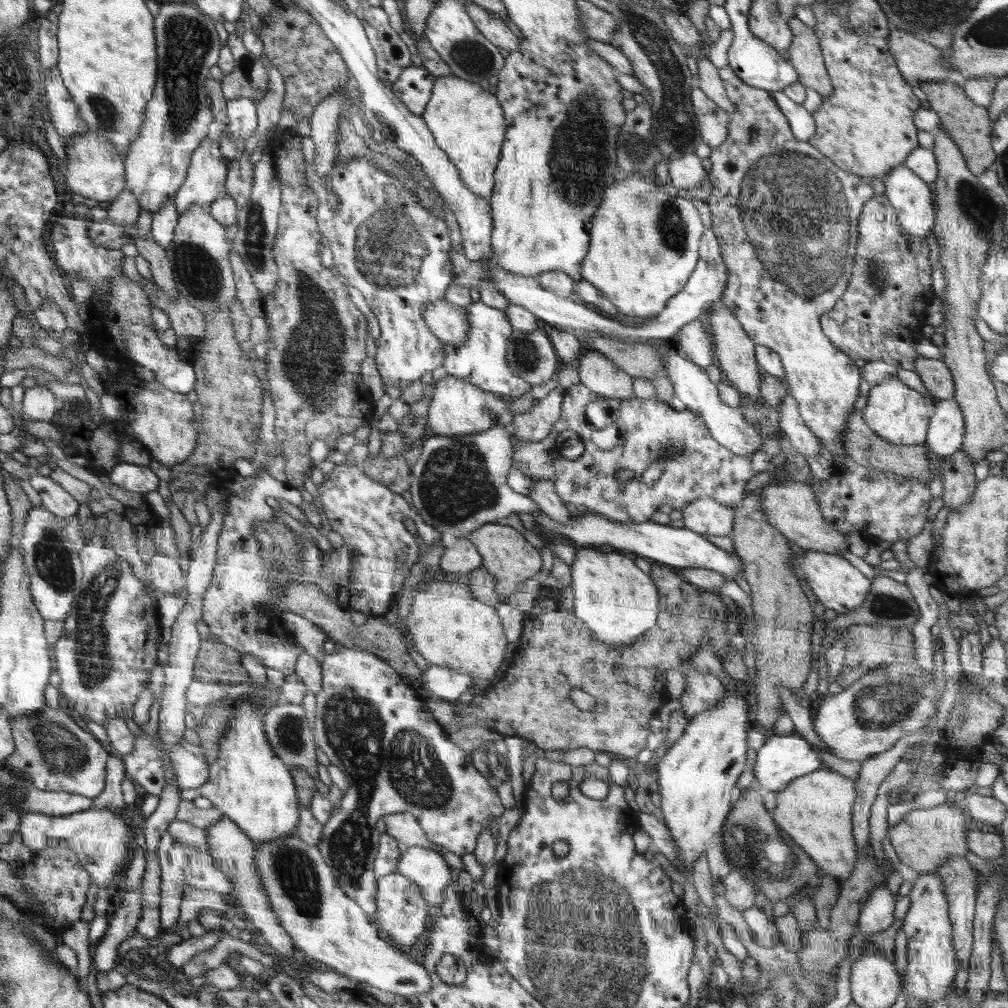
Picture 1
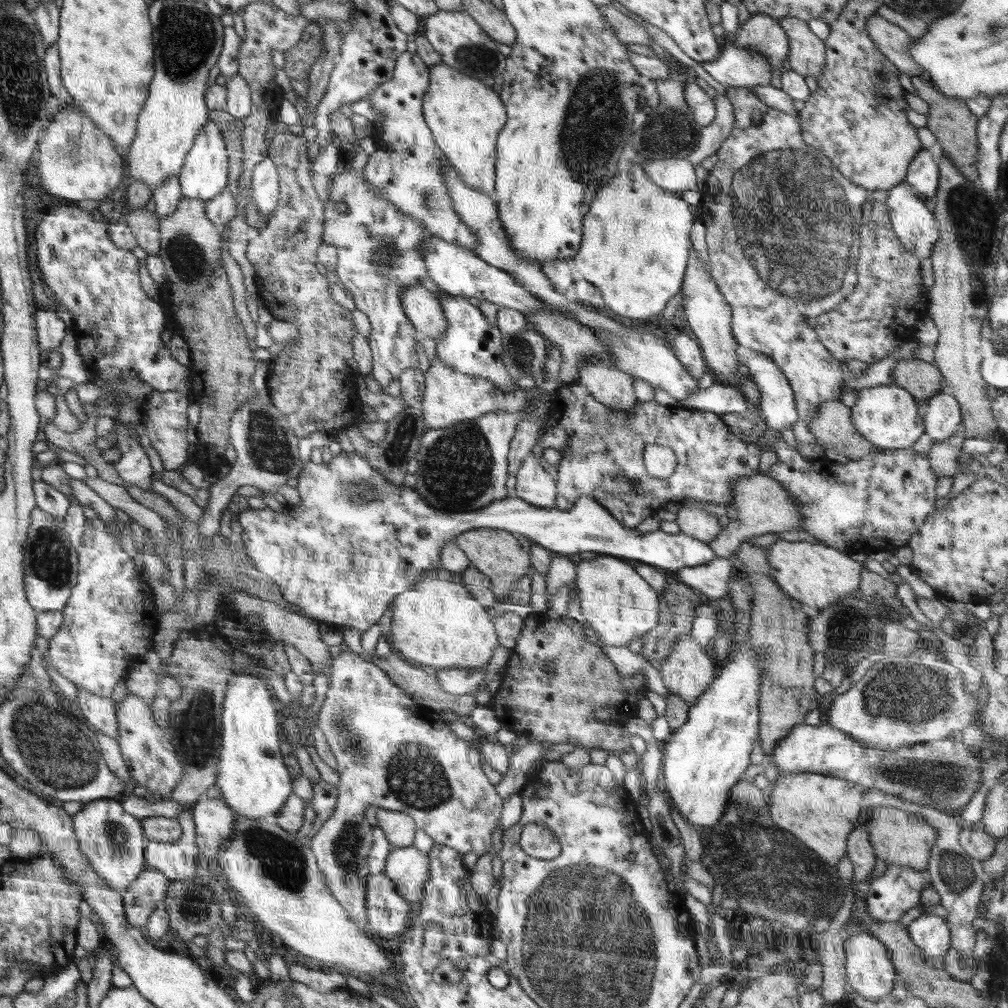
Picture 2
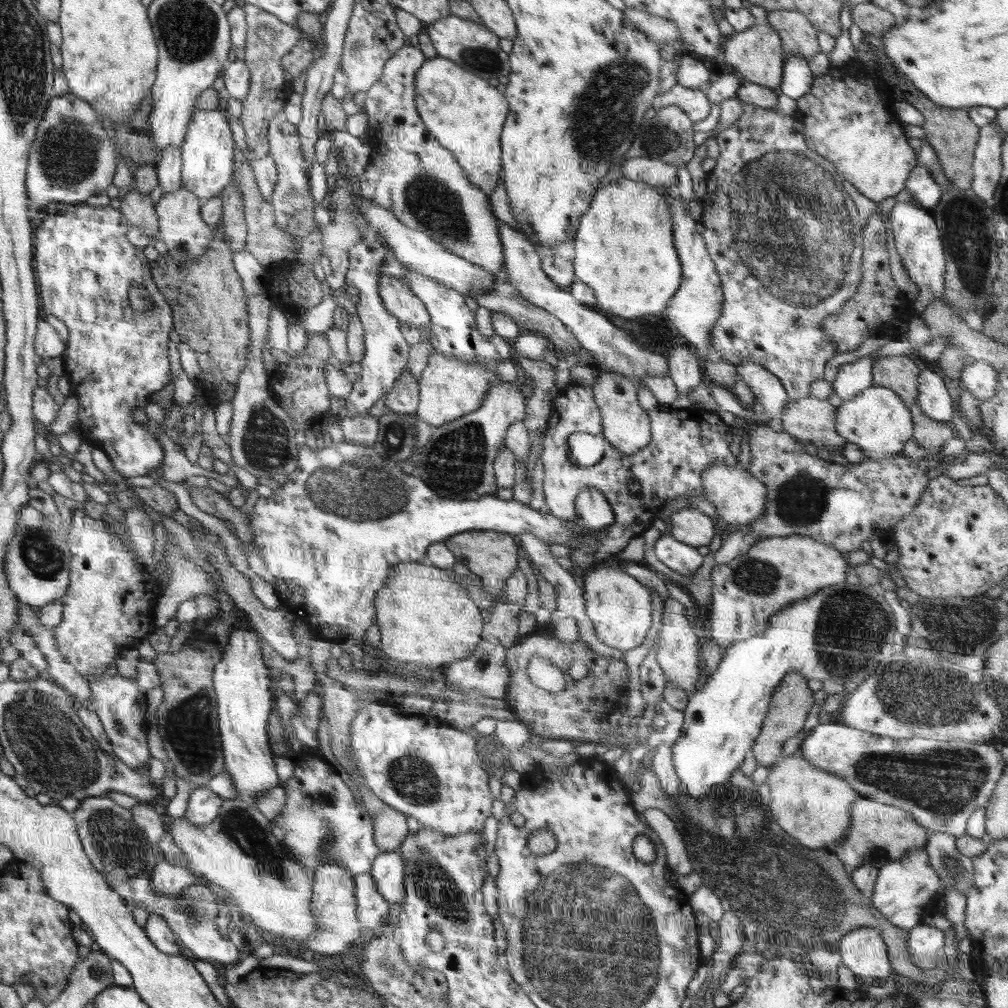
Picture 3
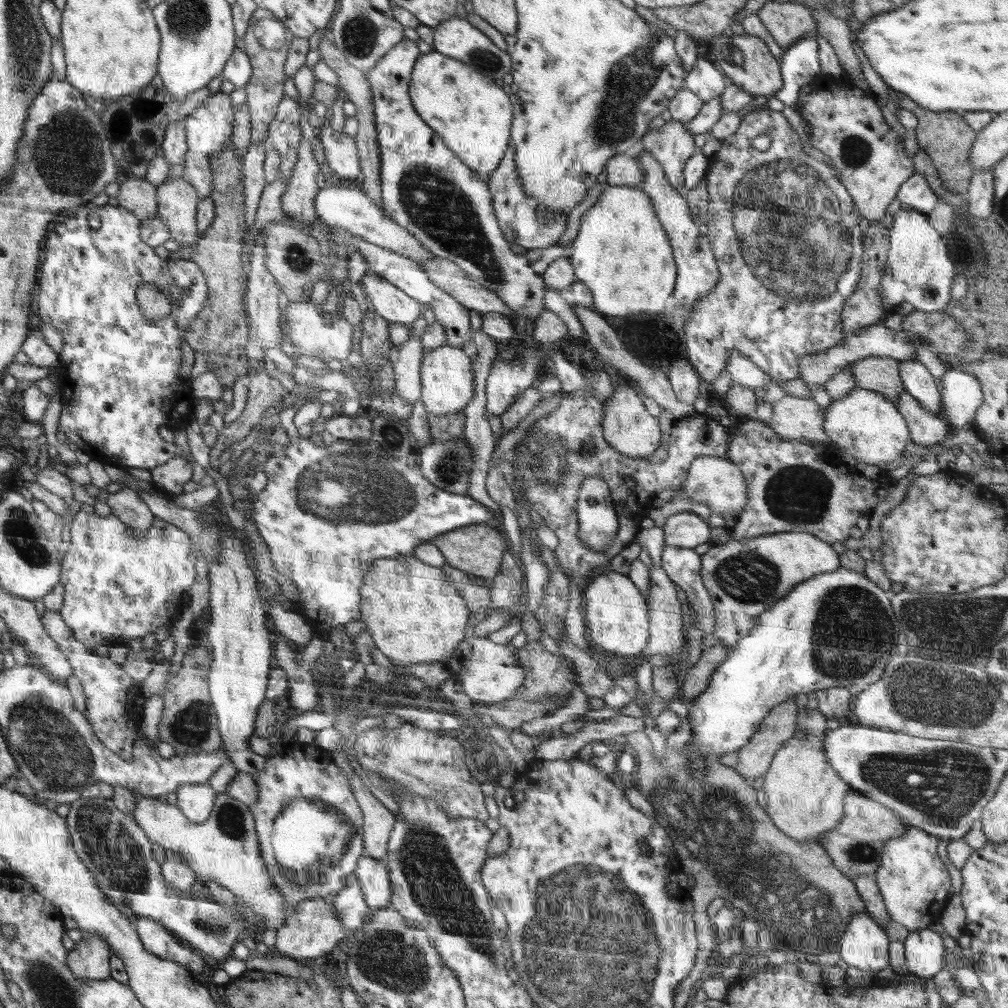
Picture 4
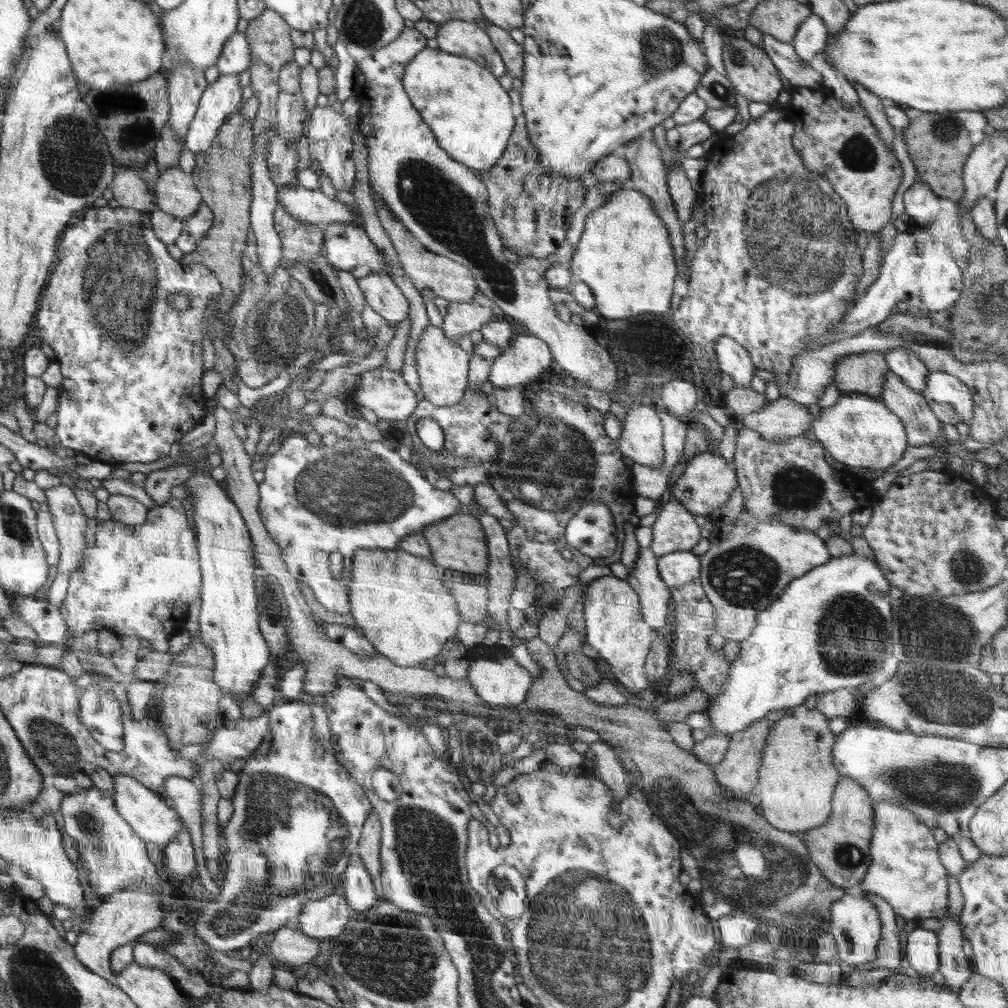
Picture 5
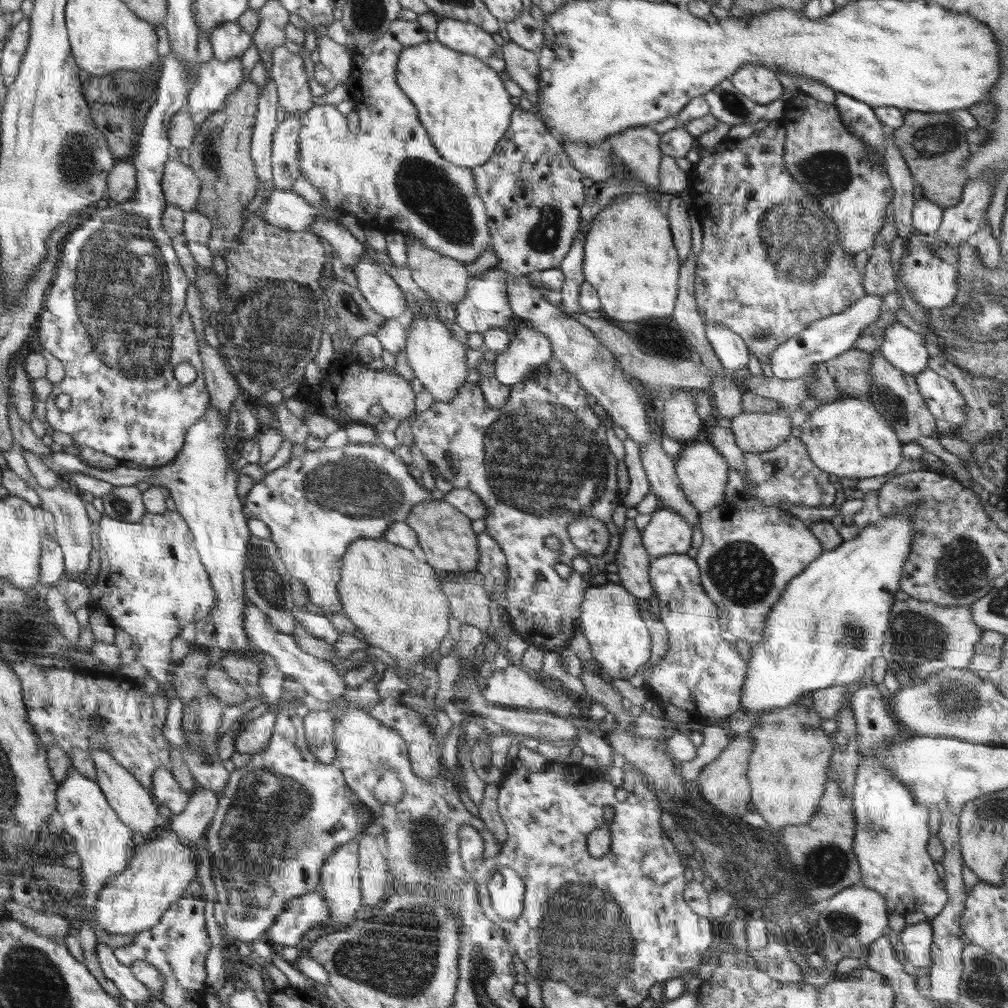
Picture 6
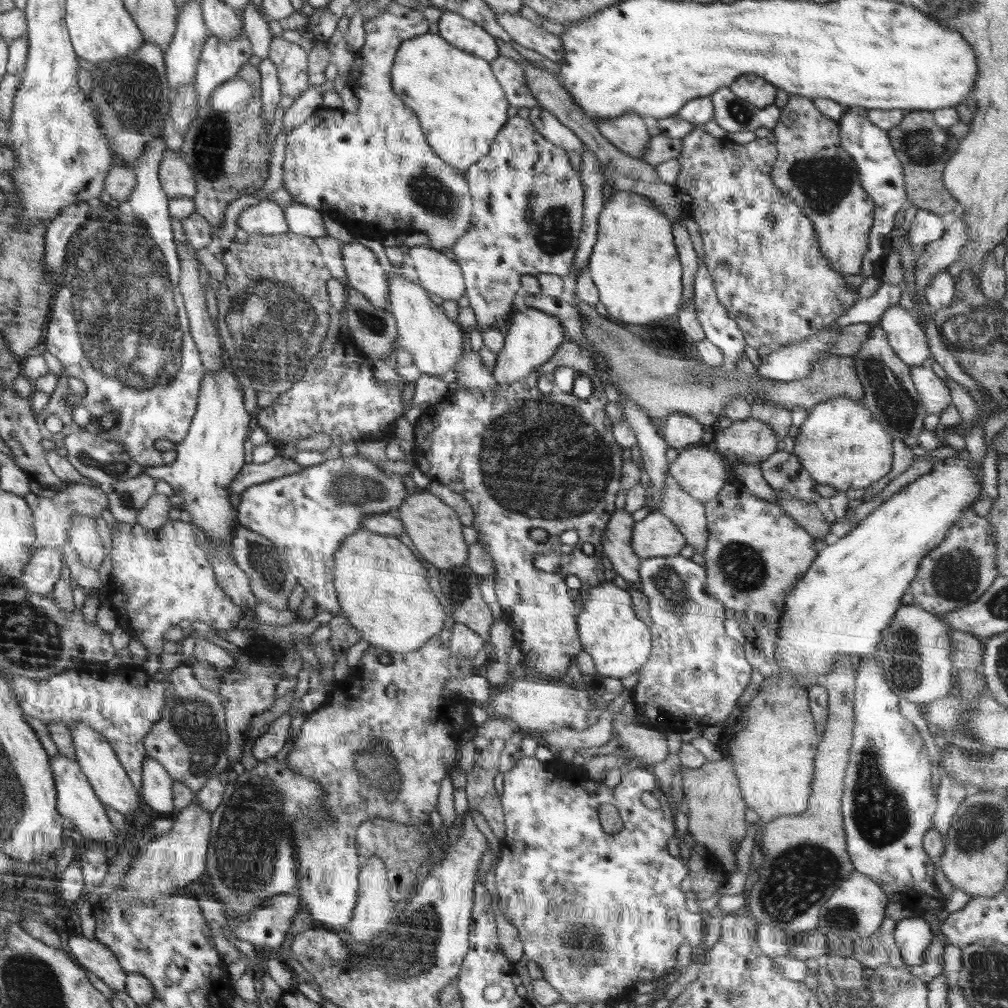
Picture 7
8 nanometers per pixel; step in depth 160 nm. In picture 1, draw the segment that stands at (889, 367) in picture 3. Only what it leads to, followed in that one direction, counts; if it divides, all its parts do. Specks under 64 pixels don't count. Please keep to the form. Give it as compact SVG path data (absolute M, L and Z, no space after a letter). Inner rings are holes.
M918 357L913 371L918 374L931 396L937 397L938 400L951 399L954 396L954 381L942 360Z

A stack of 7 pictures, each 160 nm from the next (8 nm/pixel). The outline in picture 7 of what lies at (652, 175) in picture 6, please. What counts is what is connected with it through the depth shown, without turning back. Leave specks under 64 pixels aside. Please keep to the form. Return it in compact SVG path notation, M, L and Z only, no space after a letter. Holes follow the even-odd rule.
M628 112L620 118L608 122L598 120L594 124L600 134L615 148L642 161L648 142L652 138L643 119L636 112Z

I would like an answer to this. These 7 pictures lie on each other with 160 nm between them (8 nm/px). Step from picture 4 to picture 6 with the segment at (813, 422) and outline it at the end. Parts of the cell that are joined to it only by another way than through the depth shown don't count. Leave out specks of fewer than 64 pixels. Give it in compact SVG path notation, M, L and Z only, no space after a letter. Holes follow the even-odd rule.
M789 411L743 412L732 418L730 430L742 452L766 452L783 443L792 430Z

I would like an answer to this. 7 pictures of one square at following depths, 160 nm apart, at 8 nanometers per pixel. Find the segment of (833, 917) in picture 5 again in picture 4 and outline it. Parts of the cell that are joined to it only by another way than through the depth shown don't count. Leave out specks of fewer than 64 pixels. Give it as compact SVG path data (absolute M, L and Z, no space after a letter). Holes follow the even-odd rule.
M866 913L852 915L840 937L840 956L850 967L877 972L889 965L888 935Z

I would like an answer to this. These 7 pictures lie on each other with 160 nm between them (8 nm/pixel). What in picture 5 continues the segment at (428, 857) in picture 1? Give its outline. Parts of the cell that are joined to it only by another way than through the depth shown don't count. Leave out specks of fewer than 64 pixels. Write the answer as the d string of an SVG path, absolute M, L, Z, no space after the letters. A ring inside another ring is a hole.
M357 853L351 855L342 879L342 889L346 894L347 905L354 910L357 916L360 916L366 908L371 909L380 902L376 896L379 887L372 882L372 877L366 870L363 859Z

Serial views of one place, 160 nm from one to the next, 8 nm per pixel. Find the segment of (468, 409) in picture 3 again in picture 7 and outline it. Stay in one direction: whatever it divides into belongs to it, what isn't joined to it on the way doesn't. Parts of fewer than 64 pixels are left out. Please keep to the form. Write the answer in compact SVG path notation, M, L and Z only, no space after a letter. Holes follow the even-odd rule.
M390 273L387 279L388 309L395 315L398 323L399 336L395 345L413 356L414 366L421 373L448 379L452 375L452 364L456 364L462 357L462 346L465 346L460 328L430 299L428 290L422 285L407 280L402 273Z

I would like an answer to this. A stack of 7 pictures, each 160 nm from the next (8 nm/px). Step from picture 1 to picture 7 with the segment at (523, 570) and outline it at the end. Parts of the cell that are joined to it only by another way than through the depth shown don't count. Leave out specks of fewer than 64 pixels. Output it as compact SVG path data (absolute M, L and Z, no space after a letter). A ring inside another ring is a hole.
M427 490L408 495L398 507L397 514L414 546L428 563L433 564L438 570L454 569L466 564L470 557L470 549L464 541L460 517L451 506L444 504L436 495L430 494Z

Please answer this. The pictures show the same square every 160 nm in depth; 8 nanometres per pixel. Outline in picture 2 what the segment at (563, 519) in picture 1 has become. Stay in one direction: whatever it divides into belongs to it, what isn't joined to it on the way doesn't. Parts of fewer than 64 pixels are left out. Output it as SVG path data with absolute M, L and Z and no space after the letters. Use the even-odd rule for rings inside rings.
M530 452L522 461L516 476L516 496L539 507L555 507L557 488L554 479Z

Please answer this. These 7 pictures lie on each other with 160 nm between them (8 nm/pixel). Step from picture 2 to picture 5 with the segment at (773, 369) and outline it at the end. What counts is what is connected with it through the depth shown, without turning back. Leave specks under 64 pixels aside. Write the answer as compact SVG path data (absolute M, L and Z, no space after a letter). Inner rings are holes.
M729 336L716 339L713 347L720 372L729 374L736 385L750 385L756 368L748 351Z

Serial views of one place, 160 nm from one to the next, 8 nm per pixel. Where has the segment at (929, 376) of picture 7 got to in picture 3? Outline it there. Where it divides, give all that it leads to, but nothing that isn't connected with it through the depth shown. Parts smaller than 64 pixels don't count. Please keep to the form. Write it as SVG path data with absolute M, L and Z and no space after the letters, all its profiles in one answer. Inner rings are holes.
M982 359L975 361L961 370L962 386L971 392L976 400L985 401L995 394L995 388L999 385L998 371Z

